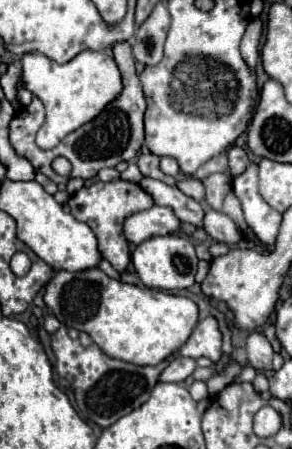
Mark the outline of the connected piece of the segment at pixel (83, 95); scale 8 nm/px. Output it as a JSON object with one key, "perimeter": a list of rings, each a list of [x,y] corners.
{"perimeter":[[[81,51],[75,59],[63,65],[57,65],[41,53],[27,53],[23,55],[21,65],[25,87],[41,99],[47,111],[47,119],[37,133],[37,145],[41,149],[53,149],[65,135],[87,121],[93,121],[123,91],[121,71],[115,59],[101,51]]]}

